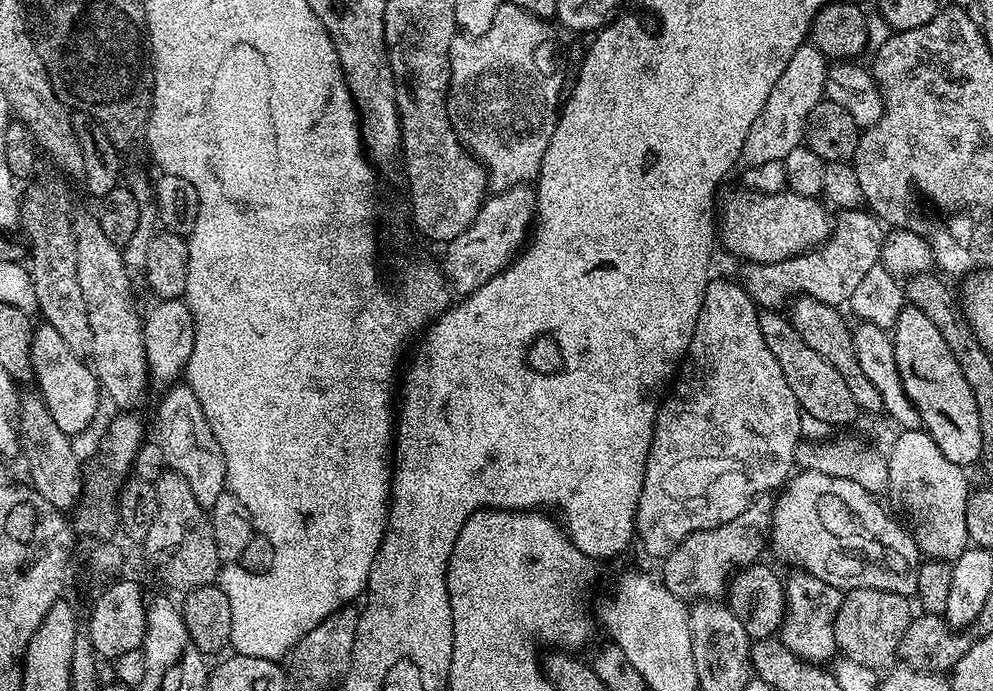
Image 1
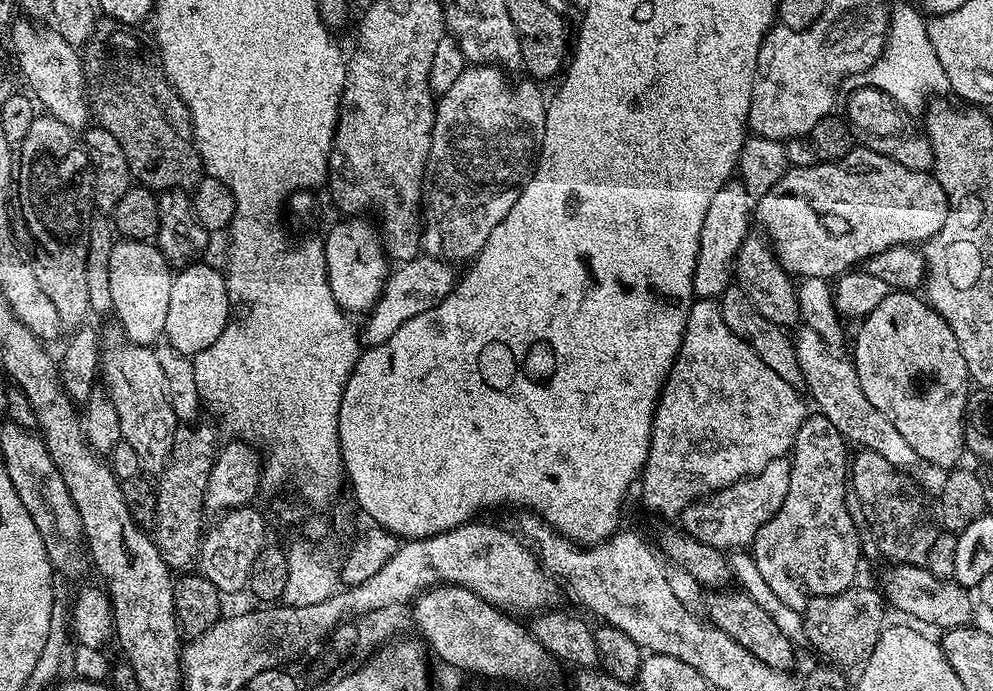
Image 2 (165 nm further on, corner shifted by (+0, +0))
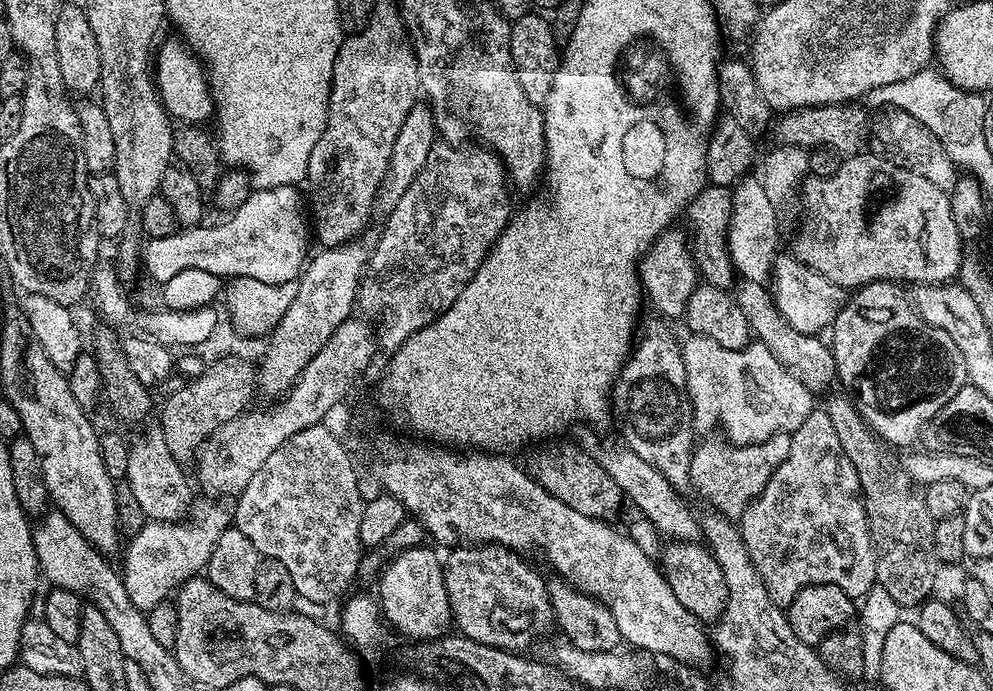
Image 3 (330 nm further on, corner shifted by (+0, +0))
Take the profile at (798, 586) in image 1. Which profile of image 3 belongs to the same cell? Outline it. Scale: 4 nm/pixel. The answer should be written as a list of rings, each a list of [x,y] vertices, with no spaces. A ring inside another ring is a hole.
[[[824,410],[812,411],[791,437],[786,462],[774,470],[766,490],[740,516],[740,536],[775,604],[792,604],[798,590],[811,584],[833,584],[848,596],[864,598],[877,583],[876,554],[854,465],[842,450],[838,432]]]

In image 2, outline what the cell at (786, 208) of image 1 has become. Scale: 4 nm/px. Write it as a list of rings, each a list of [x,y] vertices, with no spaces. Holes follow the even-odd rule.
[[[863,146],[853,147],[840,160],[805,168],[789,167],[779,187],[755,201],[754,216],[757,221],[760,219],[763,235],[784,271],[796,278],[836,278],[863,265],[874,254],[882,254],[899,244],[923,245],[942,230],[948,217],[948,199],[935,175],[910,170]]]

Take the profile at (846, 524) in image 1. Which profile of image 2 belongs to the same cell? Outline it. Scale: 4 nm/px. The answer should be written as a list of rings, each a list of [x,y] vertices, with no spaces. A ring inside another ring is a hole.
[[[896,564],[889,568],[889,572],[884,576],[882,590],[891,607],[893,604],[898,611],[905,612],[906,615],[913,616],[916,620],[921,620],[921,622],[916,621],[921,625],[933,624],[934,627],[940,628],[939,630],[962,628],[973,623],[972,604],[974,608],[974,600],[969,589],[961,588],[951,579],[940,580],[921,565]]]

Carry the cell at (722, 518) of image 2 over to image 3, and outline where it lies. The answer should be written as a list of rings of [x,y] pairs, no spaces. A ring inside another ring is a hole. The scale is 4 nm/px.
[[[776,432],[757,444],[734,444],[727,439],[704,440],[695,447],[692,454],[690,474],[691,483],[713,504],[719,515],[729,520],[739,521],[744,511],[766,490],[766,482],[786,462],[790,454],[791,435],[787,432]]]

